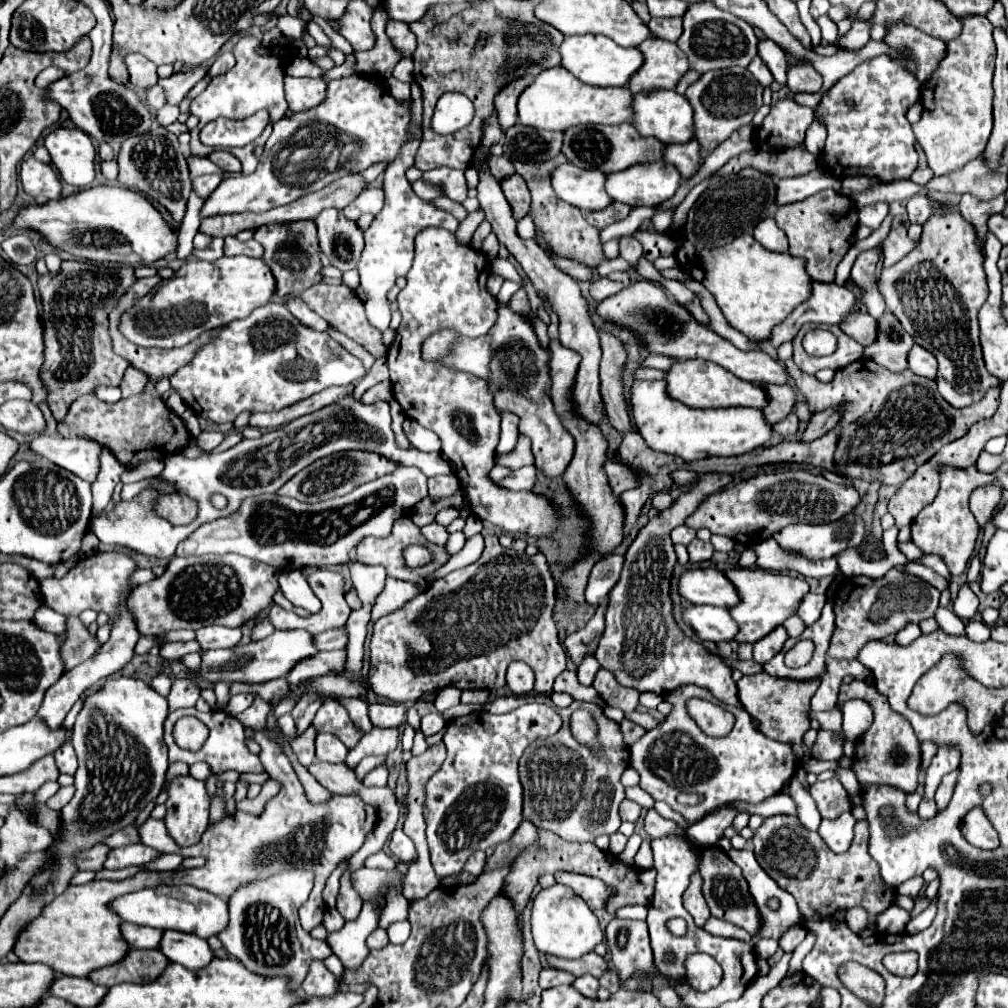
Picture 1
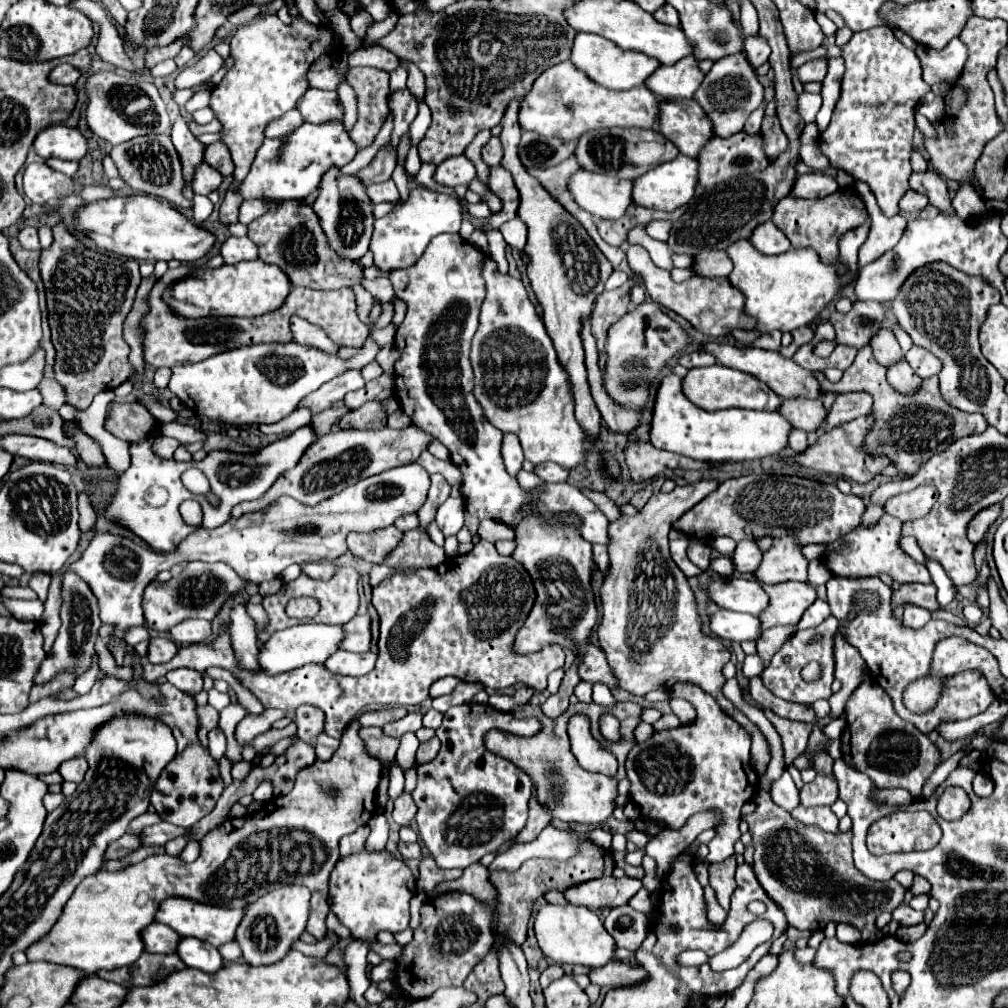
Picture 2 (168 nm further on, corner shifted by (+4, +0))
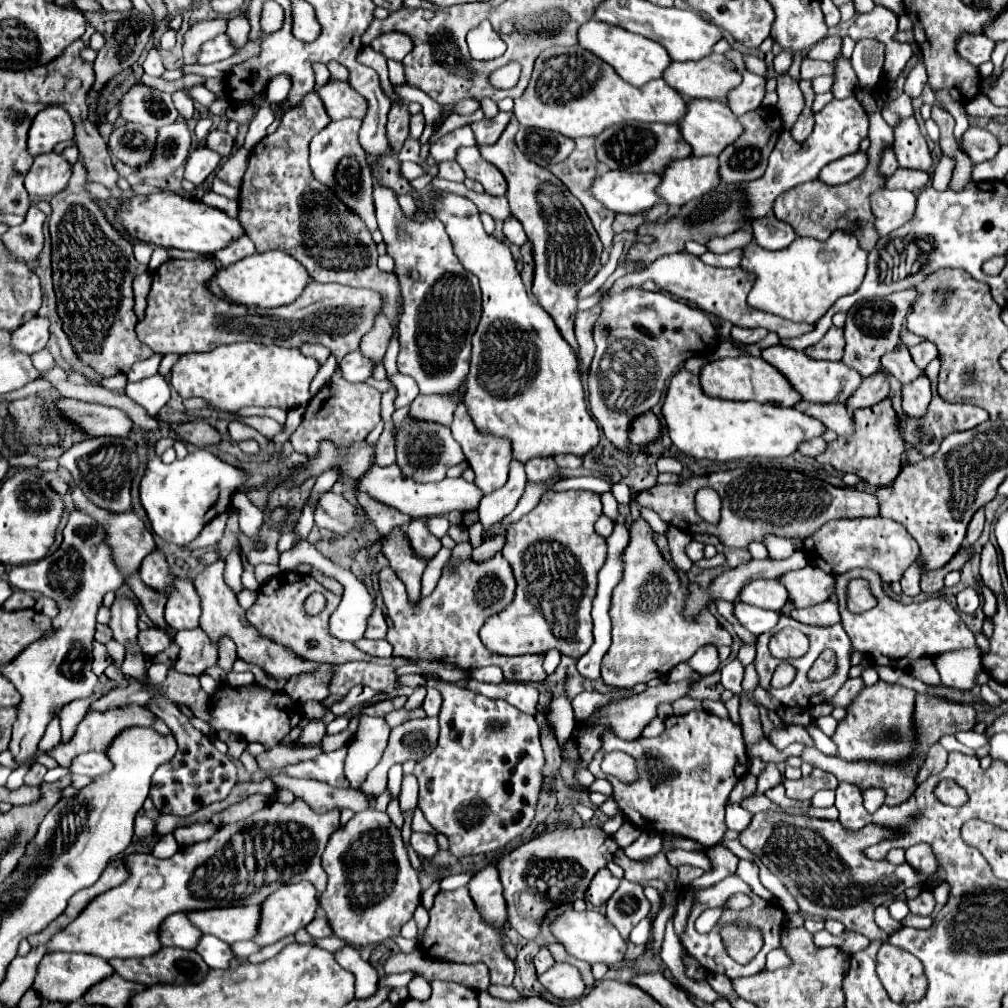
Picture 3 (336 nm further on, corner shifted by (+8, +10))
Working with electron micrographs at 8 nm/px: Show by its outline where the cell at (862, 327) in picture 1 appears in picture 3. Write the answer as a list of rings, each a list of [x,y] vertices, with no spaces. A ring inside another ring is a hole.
[[[898,342],[890,352],[886,352],[882,356],[882,368],[888,370],[902,384],[912,382],[914,378],[918,378],[920,374],[924,374],[920,368],[916,368],[916,364],[912,362],[912,356],[910,356],[908,348],[902,342]]]

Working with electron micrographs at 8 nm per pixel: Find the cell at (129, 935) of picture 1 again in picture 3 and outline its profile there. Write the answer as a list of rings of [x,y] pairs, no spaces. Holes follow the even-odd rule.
[[[182,912],[168,916],[158,932],[162,946],[178,946],[184,950],[194,950],[196,940],[200,940],[200,936],[202,932],[196,926],[192,926],[192,922]]]

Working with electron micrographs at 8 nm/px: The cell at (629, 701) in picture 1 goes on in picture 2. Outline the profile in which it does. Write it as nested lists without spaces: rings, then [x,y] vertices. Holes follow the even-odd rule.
[[[556,514],[554,520],[560,526],[552,526],[540,516],[528,516],[516,528],[516,548],[512,558],[516,558],[516,562],[528,570],[534,582],[536,600],[522,630],[516,634],[514,648],[518,654],[534,654],[548,644],[570,648],[580,658],[580,680],[604,682],[606,686],[616,688],[618,682],[608,668],[604,652],[590,642],[592,628],[598,622],[598,610],[592,592],[592,572],[596,570],[592,544],[580,536],[580,520],[576,514]]]

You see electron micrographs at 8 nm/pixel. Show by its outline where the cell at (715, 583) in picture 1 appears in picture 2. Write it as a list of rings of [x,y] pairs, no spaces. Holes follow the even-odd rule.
[[[744,578],[712,582],[712,586],[708,588],[708,596],[720,608],[734,612],[748,612],[752,616],[760,616],[768,608],[768,594],[764,592],[764,588],[758,582]]]

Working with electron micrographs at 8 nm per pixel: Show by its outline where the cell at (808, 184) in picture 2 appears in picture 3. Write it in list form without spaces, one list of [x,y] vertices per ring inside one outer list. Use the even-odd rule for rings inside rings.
[[[856,152],[844,158],[838,158],[830,164],[826,164],[820,174],[818,180],[824,184],[844,184],[846,180],[856,178],[862,170],[866,168],[866,152]]]

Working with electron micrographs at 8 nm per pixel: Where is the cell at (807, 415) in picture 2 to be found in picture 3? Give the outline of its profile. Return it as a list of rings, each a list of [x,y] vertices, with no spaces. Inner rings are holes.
[[[802,400],[794,408],[820,420],[822,424],[826,424],[828,430],[834,430],[838,436],[852,434],[852,410],[848,410],[846,404],[838,404],[838,402],[814,404],[814,402]]]

